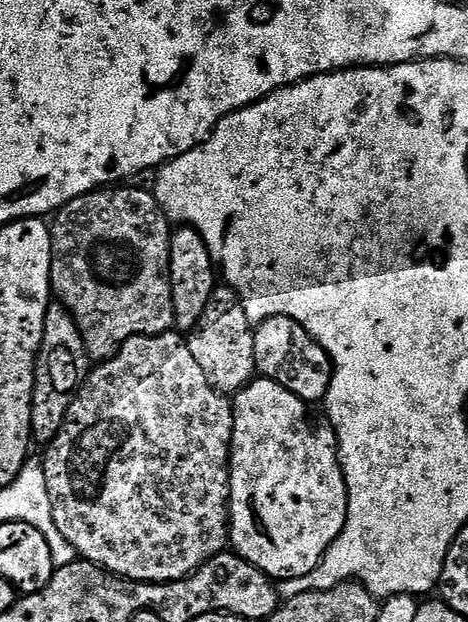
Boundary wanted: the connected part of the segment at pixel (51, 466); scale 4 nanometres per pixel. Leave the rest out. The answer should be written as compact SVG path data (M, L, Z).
M182 334L138 335L128 341L113 359L100 362L87 377L87 382L74 396L71 410L63 427L54 436L55 444L51 447L51 456L45 462L47 483L113 483L119 489L119 501L123 491L123 503L119 503L113 513L109 511L109 519L101 521L101 525L81 525L81 521L57 521L65 541L75 551L80 560L95 563L107 571L114 571L125 579L136 579L142 583L174 583L176 579L185 579L195 574L204 563L215 555L224 554L229 547L231 533L231 442L235 428L235 408L232 400L215 388L205 377L205 369L197 365L197 357L193 357L190 342Z

